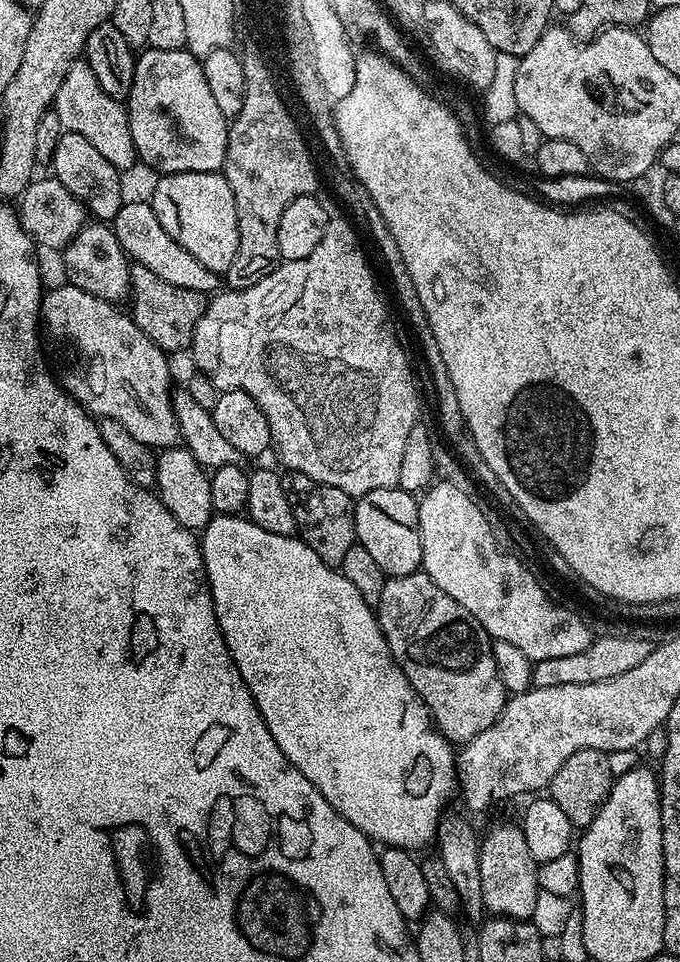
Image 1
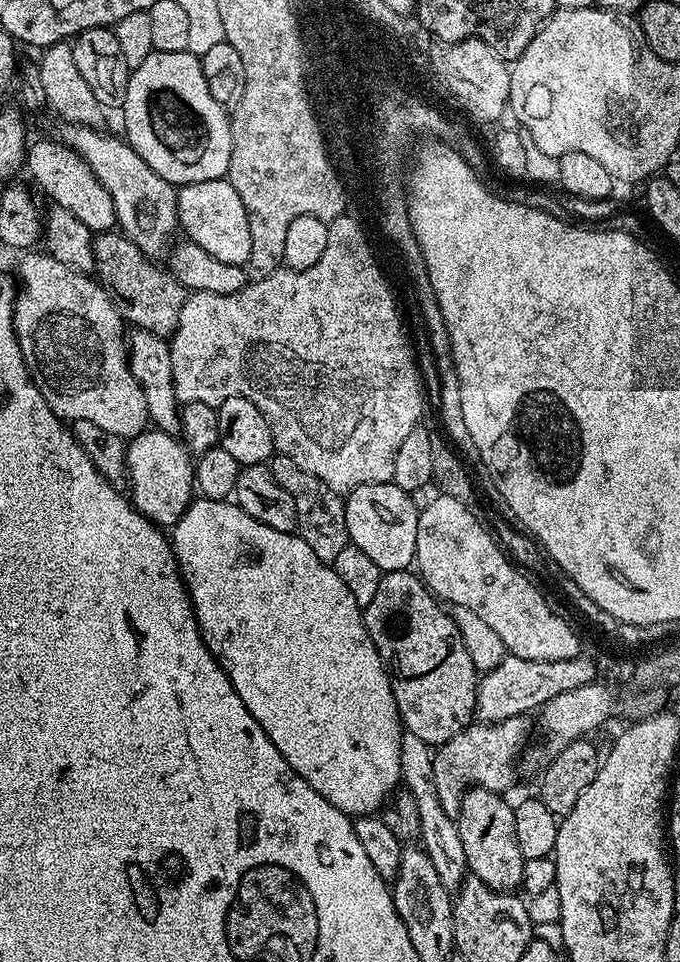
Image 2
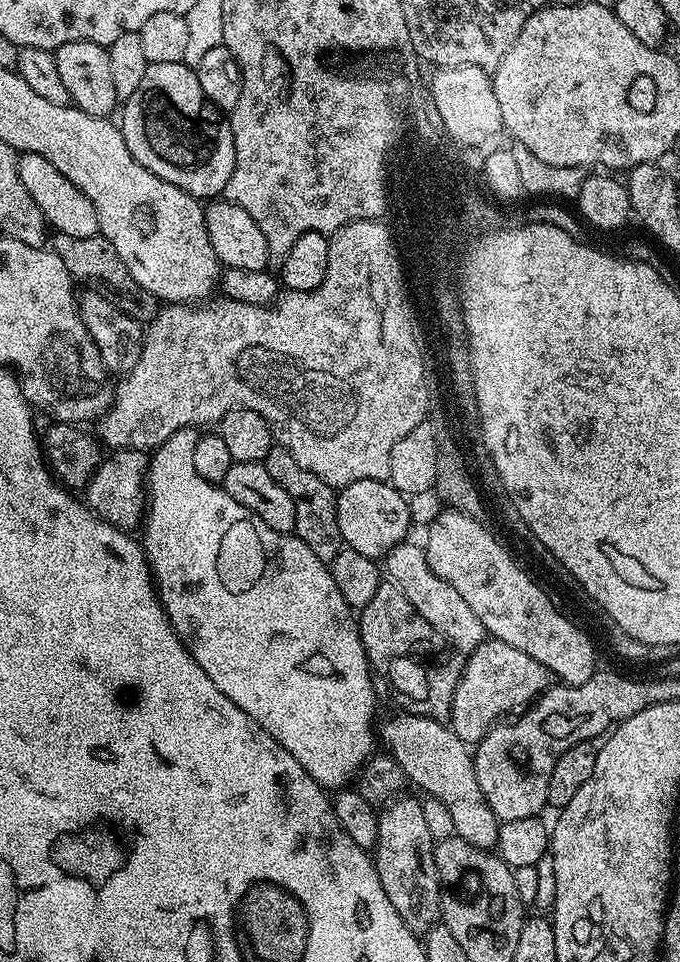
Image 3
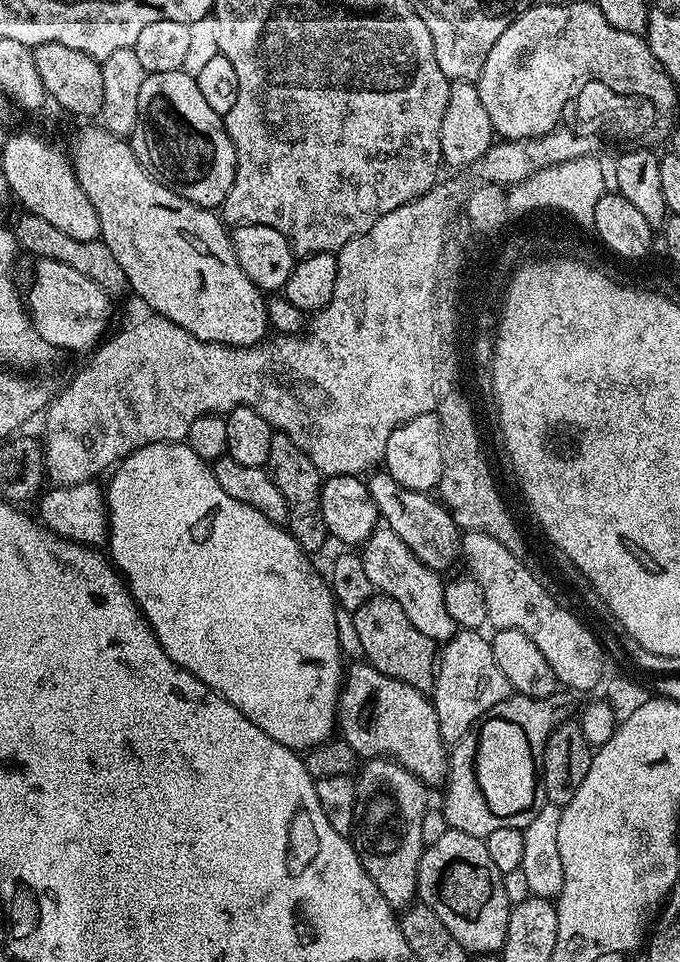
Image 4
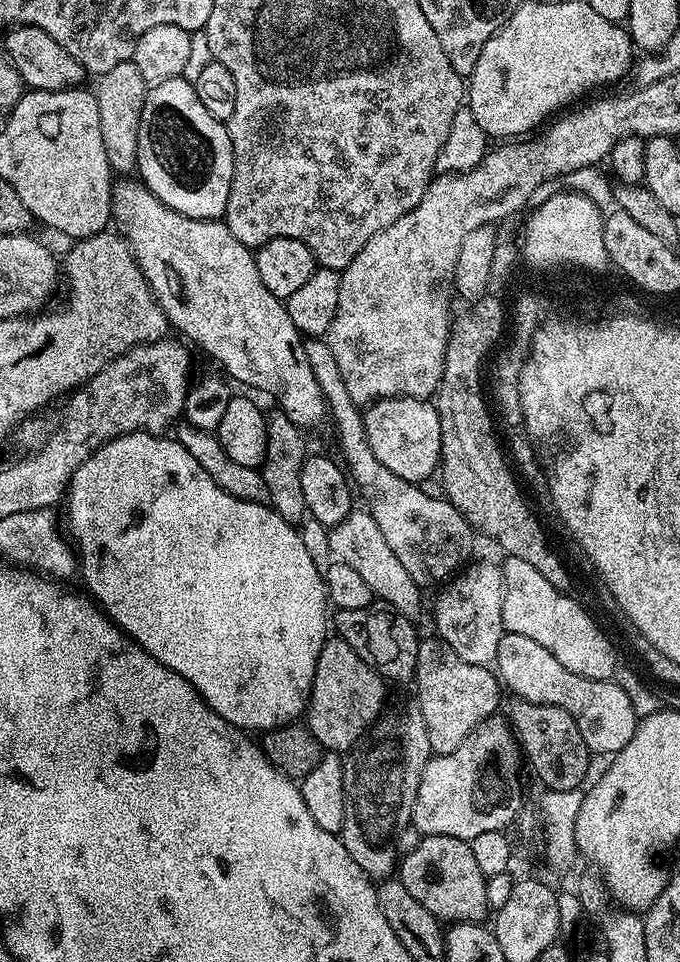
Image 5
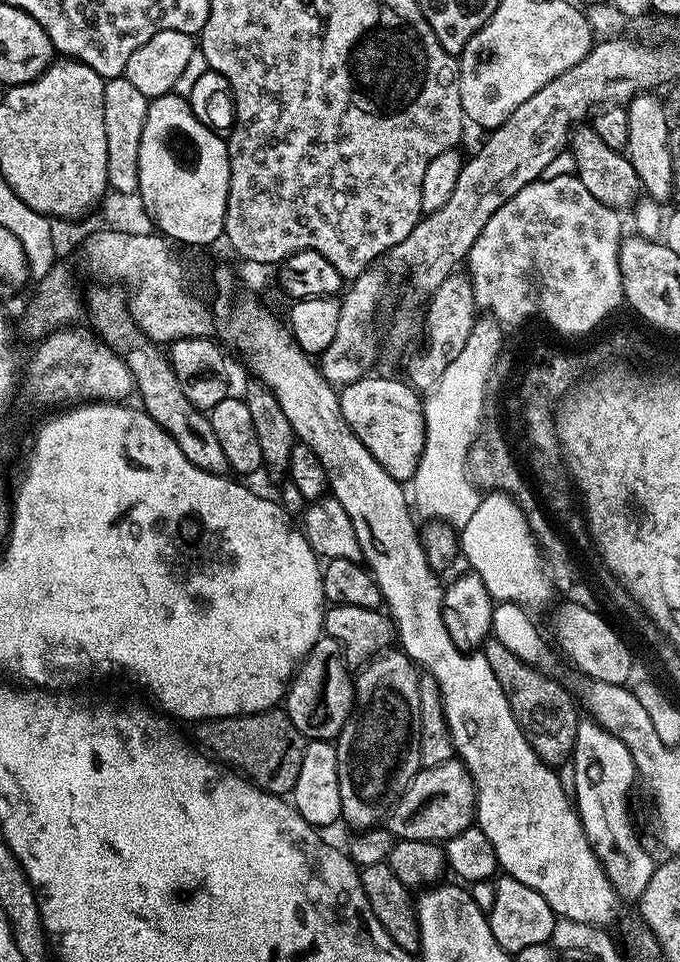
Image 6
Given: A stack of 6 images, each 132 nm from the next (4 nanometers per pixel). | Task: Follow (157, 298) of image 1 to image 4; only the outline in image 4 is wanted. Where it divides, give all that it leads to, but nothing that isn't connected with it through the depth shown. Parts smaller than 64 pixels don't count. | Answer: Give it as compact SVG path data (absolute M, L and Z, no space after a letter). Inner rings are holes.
M21 211L19 215L16 224L11 225L11 229L16 236L17 245L23 251L25 248L32 258L62 262L64 265L72 267L73 270L78 270L78 274L86 274L86 278L90 278L94 282L98 282L98 286L102 286L102 290L107 296L119 298L123 292L129 291L128 279L122 266L118 266L114 254L110 254L110 250L105 246L103 240L78 242L78 238L69 238L67 234L62 234L62 230L54 230L52 223L38 218L38 214Z

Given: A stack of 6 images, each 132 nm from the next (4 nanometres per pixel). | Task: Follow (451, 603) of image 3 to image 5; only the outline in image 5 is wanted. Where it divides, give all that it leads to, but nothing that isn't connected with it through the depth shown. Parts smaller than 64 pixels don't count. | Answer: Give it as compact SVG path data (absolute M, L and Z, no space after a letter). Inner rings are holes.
M353 510L348 517L335 526L327 529L328 548L335 559L346 562L346 566L354 566L359 576L370 586L373 597L379 598L383 603L388 604L396 612L403 616L416 618L420 612L420 593L422 588L416 584L414 578L406 572L401 562L398 562L397 555L390 550L389 543L382 536L377 522L367 510Z

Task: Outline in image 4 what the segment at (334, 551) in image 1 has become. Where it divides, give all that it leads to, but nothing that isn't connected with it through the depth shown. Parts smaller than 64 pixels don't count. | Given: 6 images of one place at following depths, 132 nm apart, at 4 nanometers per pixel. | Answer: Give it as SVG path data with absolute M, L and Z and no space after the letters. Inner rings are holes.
M273 431L270 438L270 458L266 467L274 486L278 486L278 490L282 490L282 498L286 498L288 533L296 539L298 546L305 552L315 554L324 543L329 543L330 540L320 505L322 483L320 472L314 466L314 462L310 462L310 458L306 458L306 454L302 454L302 450L294 446L294 442L290 442L286 434L277 431Z

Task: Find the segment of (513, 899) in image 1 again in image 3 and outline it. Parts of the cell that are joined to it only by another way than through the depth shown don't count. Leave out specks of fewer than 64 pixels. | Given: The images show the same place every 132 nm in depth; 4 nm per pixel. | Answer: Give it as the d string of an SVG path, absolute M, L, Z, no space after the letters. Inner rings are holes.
M401 711L400 716L392 716L384 725L379 725L378 740L385 744L387 751L402 766L405 777L412 780L425 793L425 797L442 802L450 810L452 831L466 842L479 848L495 849L501 821L497 820L494 810L488 808L480 787L476 771L472 765L474 756L469 745L454 734L445 721L412 716Z

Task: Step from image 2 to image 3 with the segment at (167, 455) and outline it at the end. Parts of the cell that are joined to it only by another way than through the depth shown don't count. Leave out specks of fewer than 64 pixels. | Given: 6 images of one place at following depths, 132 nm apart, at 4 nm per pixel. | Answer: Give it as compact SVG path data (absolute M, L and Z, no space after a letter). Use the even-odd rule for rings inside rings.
M117 448L101 459L98 470L88 479L82 499L107 524L125 530L141 527L146 516L146 477L149 457L134 448Z

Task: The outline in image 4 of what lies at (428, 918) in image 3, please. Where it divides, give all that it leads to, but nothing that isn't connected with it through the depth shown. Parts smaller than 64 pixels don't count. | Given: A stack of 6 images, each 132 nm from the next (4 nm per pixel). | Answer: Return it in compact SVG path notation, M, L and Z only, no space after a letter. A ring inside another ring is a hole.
M372 758L365 764L355 777L356 824L350 839L382 898L392 909L403 910L417 899L418 862L426 847L422 842L422 818L430 801L424 793L425 784L395 760Z

